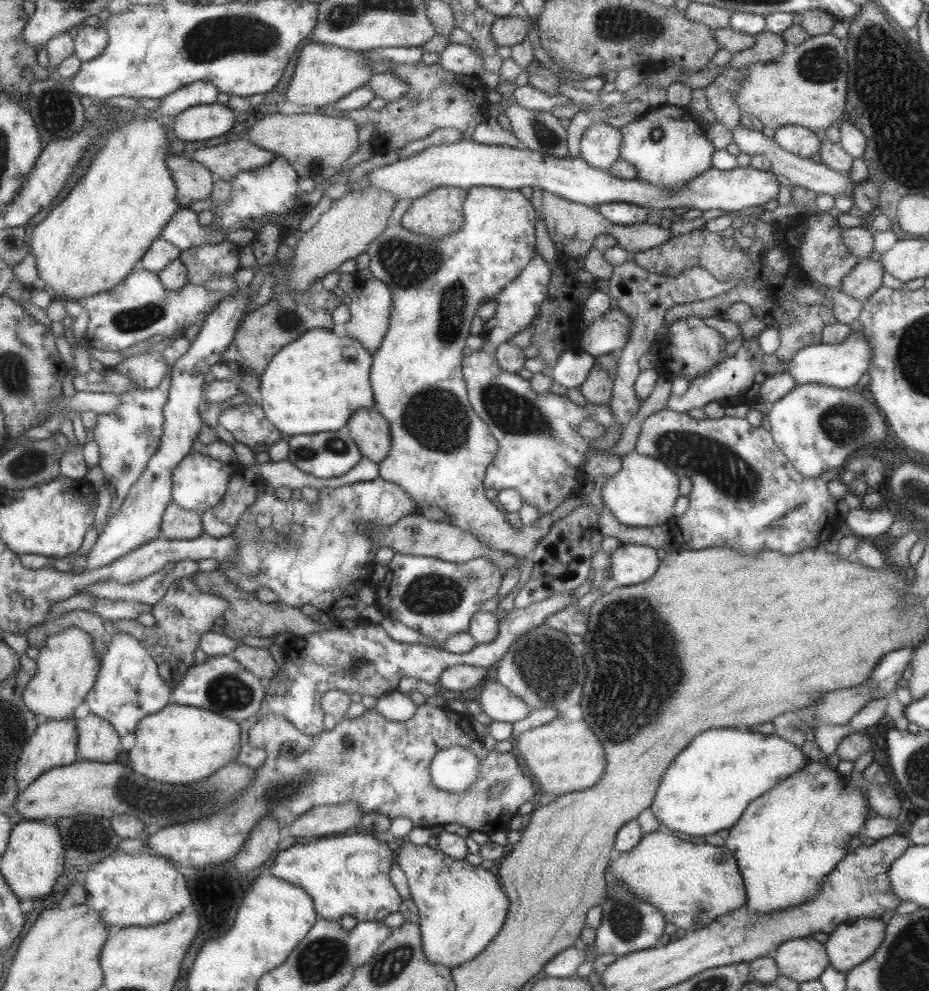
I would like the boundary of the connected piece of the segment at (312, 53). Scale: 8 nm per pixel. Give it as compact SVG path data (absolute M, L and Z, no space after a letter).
M311 42L299 50L295 69L285 92L285 101L291 103L296 110L323 109L333 105L355 88L365 85L372 75L371 67L367 65L367 61L363 61L363 57L357 51L323 42Z

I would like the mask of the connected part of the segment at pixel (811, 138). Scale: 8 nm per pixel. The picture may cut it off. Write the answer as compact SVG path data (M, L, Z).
M786 125L777 128L773 138L783 150L807 159L817 155L821 147L821 134L801 126Z

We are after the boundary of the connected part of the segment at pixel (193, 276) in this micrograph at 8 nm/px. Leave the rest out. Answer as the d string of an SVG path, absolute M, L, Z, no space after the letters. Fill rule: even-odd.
M226 239L217 245L204 245L181 251L178 259L185 265L187 283L201 284L213 275L233 276L239 268L239 247Z

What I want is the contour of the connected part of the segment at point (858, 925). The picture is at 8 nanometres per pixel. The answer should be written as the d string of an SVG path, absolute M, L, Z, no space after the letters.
M856 918L842 922L824 942L830 965L845 973L867 960L884 940L881 918Z

